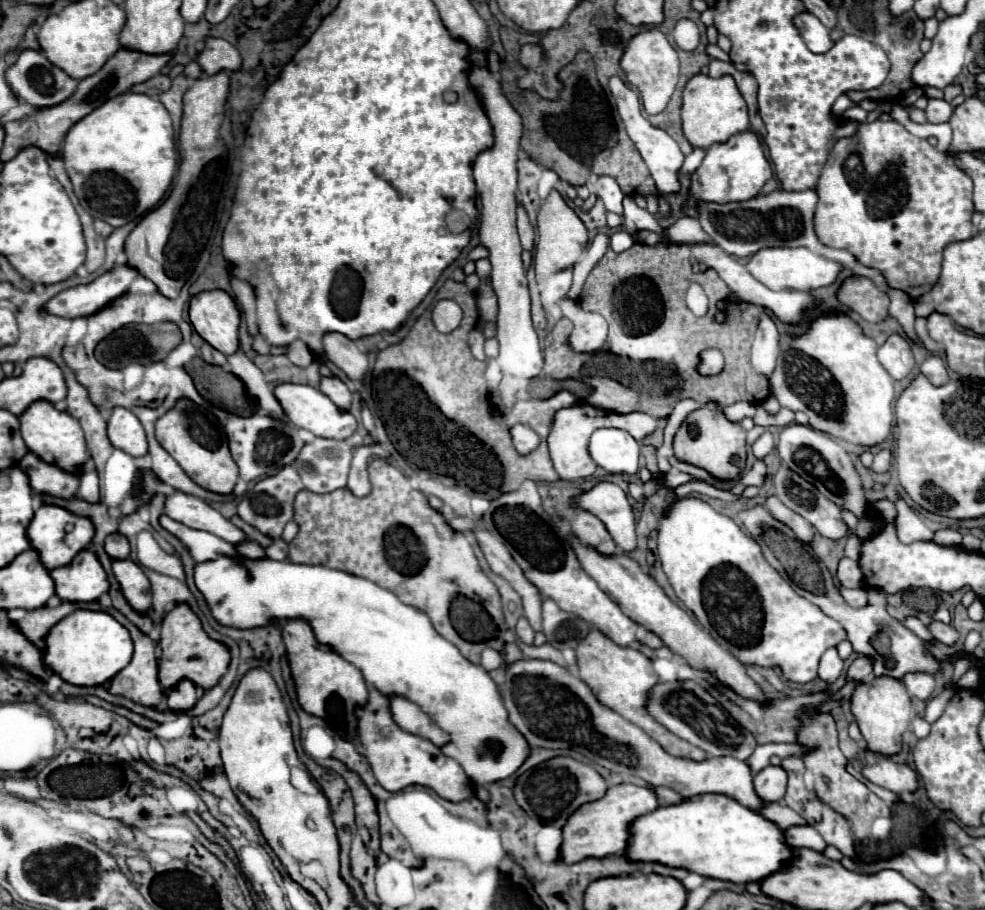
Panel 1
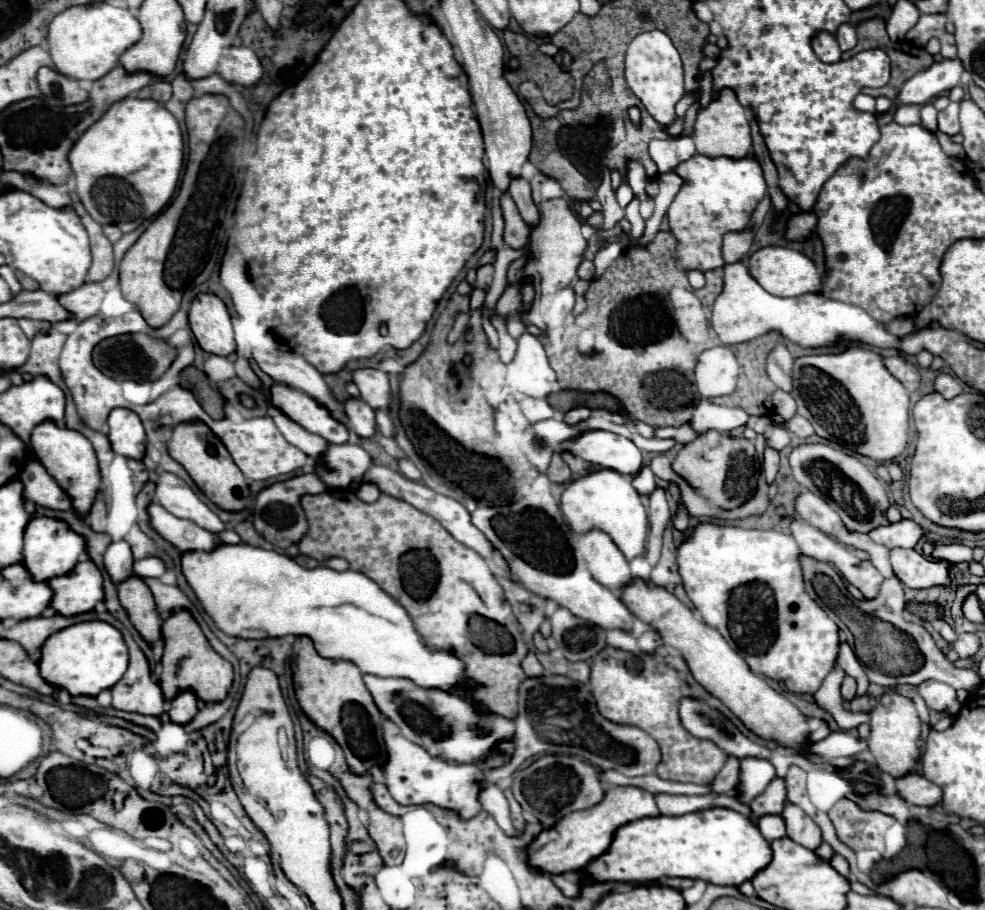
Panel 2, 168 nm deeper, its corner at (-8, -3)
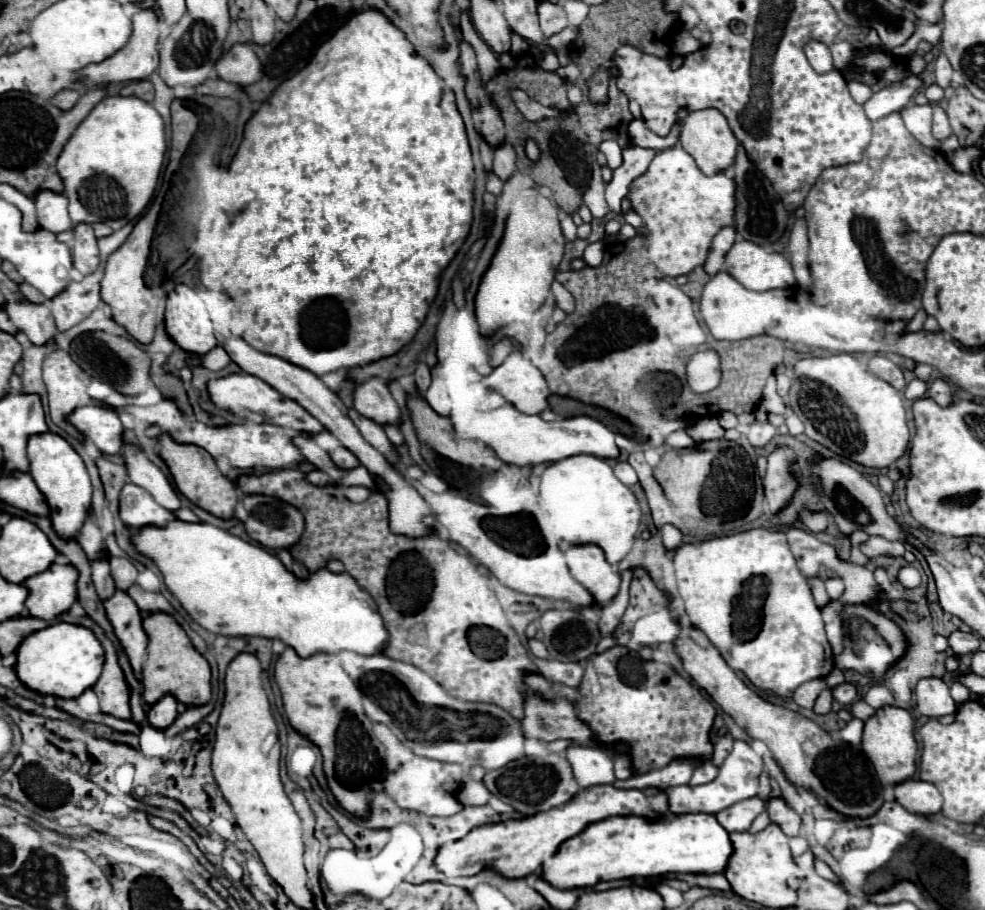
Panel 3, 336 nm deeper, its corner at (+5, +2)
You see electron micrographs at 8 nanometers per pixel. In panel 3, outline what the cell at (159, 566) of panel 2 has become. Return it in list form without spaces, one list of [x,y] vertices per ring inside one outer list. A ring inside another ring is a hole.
[[[111,557],[109,565],[111,565],[111,577],[115,581],[115,587],[119,591],[127,591],[137,579],[137,569],[133,567],[133,563],[123,557]]]

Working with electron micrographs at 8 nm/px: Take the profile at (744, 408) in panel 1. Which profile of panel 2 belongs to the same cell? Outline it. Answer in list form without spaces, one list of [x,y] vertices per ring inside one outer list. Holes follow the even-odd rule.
[[[700,400],[698,406],[694,408],[690,426],[696,432],[704,430],[718,430],[718,432],[732,432],[736,428],[742,428],[748,424],[750,414],[744,412],[742,408],[728,408],[728,406],[718,406],[708,400]]]

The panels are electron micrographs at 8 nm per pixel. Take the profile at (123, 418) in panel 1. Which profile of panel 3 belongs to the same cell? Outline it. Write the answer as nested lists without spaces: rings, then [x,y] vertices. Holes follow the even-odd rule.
[[[101,405],[77,407],[67,415],[67,421],[89,441],[97,445],[99,451],[107,455],[121,453],[123,445],[123,425],[113,409]]]

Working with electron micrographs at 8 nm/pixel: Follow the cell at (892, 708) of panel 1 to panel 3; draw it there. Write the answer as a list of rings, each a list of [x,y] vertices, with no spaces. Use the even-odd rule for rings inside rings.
[[[883,707],[865,721],[863,731],[863,751],[871,759],[879,781],[883,787],[899,785],[911,779],[917,771],[917,741],[913,735],[913,719],[905,709],[899,707]]]

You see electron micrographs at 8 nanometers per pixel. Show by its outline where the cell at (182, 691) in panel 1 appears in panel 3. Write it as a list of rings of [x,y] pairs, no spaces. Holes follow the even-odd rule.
[[[165,695],[163,699],[159,699],[159,703],[151,705],[149,713],[147,713],[149,725],[155,729],[167,729],[175,719],[177,719],[177,701],[171,695]]]

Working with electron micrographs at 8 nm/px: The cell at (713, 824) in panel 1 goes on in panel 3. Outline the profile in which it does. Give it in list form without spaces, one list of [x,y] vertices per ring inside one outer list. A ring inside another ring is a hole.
[[[661,815],[657,821],[643,817],[615,817],[587,825],[579,835],[563,841],[559,851],[545,859],[541,877],[555,889],[585,889],[599,881],[653,877],[665,873],[723,873],[733,845],[715,815]]]

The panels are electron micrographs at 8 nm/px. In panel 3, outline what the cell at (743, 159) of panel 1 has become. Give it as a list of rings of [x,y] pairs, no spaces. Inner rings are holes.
[[[675,145],[671,149],[659,151],[655,159],[651,161],[649,169],[633,179],[629,185],[627,199],[631,201],[631,209],[643,219],[647,227],[647,241],[649,241],[649,259],[655,263],[655,267],[667,275],[667,277],[679,277],[691,273],[695,267],[703,265],[707,259],[707,251],[711,247],[713,237],[723,229],[731,227],[735,221],[735,181],[727,177],[725,173],[707,177],[699,171],[695,161],[683,147]]]

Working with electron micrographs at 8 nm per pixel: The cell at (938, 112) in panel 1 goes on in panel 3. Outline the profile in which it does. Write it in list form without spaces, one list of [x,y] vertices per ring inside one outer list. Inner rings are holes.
[[[933,105],[933,137],[943,141],[949,135],[951,135],[951,125],[949,125],[947,113],[939,105]]]

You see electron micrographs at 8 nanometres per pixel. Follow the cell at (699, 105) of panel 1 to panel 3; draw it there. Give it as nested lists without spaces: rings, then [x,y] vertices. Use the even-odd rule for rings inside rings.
[[[703,109],[703,111],[689,113],[681,123],[679,143],[695,159],[697,167],[709,177],[717,175],[721,171],[727,171],[733,165],[737,147],[739,147],[739,141],[735,139],[733,131],[727,125],[727,119],[723,117],[723,113],[719,113],[715,109]]]

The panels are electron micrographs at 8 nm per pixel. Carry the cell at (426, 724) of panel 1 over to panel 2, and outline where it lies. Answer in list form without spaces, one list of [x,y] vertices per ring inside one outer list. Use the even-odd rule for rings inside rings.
[[[368,674],[364,676],[364,682],[372,692],[380,712],[390,718],[410,742],[420,744],[436,758],[456,764],[474,764],[480,760],[480,756],[484,756],[484,752],[488,752],[488,748],[492,748],[492,744],[496,744],[496,740],[514,736],[512,720],[498,714],[480,716],[480,712],[472,712],[472,704],[456,694],[428,692],[424,688],[416,688],[416,684],[410,680],[376,678]]]

